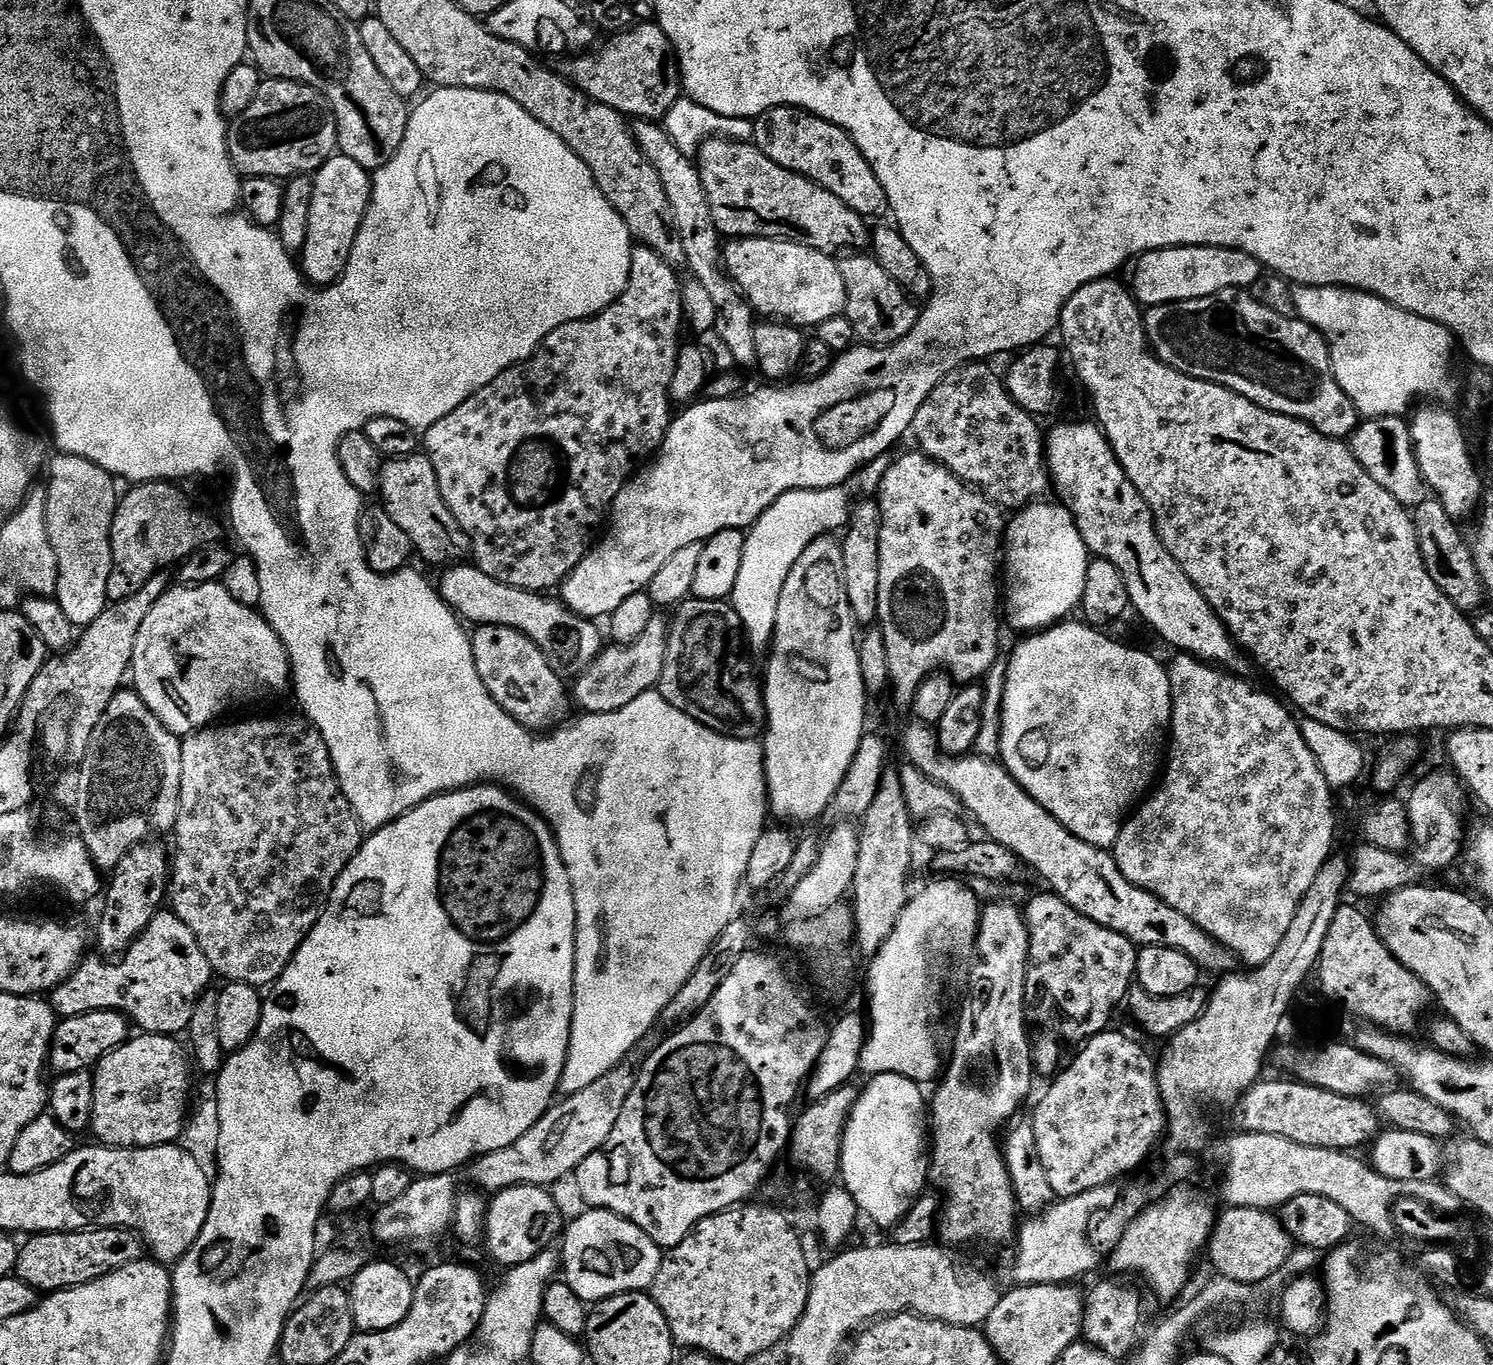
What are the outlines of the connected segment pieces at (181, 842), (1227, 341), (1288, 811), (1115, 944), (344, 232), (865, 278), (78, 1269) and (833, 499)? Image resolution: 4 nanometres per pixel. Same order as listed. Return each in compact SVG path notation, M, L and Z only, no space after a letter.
M260 716L257 720L240 720L237 724L220 722L201 732L193 732L182 740L182 790L174 829L176 856L174 852L174 859L170 864L170 908L176 913L176 917L190 926L190 930L198 938L198 946L202 946L202 954L206 954L217 977L225 976L225 981L234 984L252 984L257 990L263 989L263 984L275 984L286 970L286 966L324 913L324 907L328 905L338 878L360 852L366 839L366 830L361 826L358 814L354 814L342 790L332 765L332 755L322 734L311 720L297 716Z
M1231 288L1206 298L1149 307L1144 312L1144 328L1148 332L1148 343L1158 359L1190 378L1209 380L1212 384L1229 388L1267 412L1305 420L1323 436L1348 438L1358 427L1356 407L1342 386L1338 386L1332 373L1332 356L1327 342L1306 321L1266 310L1266 306L1252 297L1251 291Z
M1180 654L1175 658L1177 660L1173 664L1167 665L1172 687L1172 726L1170 747L1166 752L1166 767L1159 781L1160 789L1158 784L1155 791L1131 813L1130 818L1125 819L1124 827L1120 829L1120 837L1116 839L1114 845L1118 870L1122 870L1124 877L1134 882L1134 886L1145 888L1162 902L1174 906L1178 914L1186 914L1190 922L1206 930L1210 938L1214 938L1232 951L1237 961L1244 963L1245 960L1246 963L1252 964L1248 966L1259 966L1274 958L1274 952L1278 950L1278 946L1282 946L1282 938L1286 938L1290 924L1298 914L1300 904L1314 886L1318 870L1322 870L1324 863L1333 855L1332 843L1336 840L1336 804L1332 801L1334 790L1326 782L1326 774L1322 774L1322 766L1318 758L1314 758L1306 742L1303 727L1298 720L1296 724L1295 718L1274 697L1251 688L1239 675L1221 670L1203 660L1197 660L1194 656Z
M1055 894L1036 896L1024 912L1030 934L1030 958L1025 980L1025 994L1031 1011L1036 1011L1036 1020L1041 1029L1051 1030L1061 1041L1080 1040L1087 1042L1100 1032L1109 1031L1116 1004L1123 1005L1128 989L1133 987L1136 975L1137 945L1122 934L1106 926L1098 926L1090 918L1078 914Z
M334 154L325 162L320 171L315 173L312 185L314 198L310 202L310 226L306 230L306 246L302 253L302 272L313 285L327 286L336 283L350 262L350 254L354 250L354 242L358 238L358 230L368 213L372 201L372 176L369 169L358 166L354 158L343 154Z
M848 254L839 261L839 265L848 295L844 315L854 326L857 341L868 346L887 346L898 343L914 330L921 313L917 301L905 292L901 284L894 282L886 270L882 270L875 256Z
M89 1228L82 1232L42 1232L20 1244L14 1275L37 1293L51 1294L63 1288L77 1288L106 1274L125 1268L130 1262L145 1259L146 1245L139 1232L128 1228Z
M843 487L823 490L796 488L775 500L747 529L742 550L742 570L738 570L738 582L734 582L730 603L736 609L751 643L753 640L764 649L773 643L780 595L798 558L802 558L804 551L819 536L831 533L831 528L847 529L853 505L848 504L844 491Z

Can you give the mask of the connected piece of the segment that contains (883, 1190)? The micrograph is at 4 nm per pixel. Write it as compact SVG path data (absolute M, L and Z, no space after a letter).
M902 1074L873 1076L867 1082L844 1131L840 1176L857 1209L878 1227L892 1230L920 1199L924 1183L930 1180L926 1096L924 1100L921 1085Z

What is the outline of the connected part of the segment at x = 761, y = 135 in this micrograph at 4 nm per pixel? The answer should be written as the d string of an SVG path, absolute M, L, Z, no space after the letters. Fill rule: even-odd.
M771 108L755 117L754 143L764 151L766 158L830 190L858 215L865 218L889 215L886 190L882 190L878 174L874 174L870 162L864 157L862 150L858 150L846 129L811 116L802 108Z

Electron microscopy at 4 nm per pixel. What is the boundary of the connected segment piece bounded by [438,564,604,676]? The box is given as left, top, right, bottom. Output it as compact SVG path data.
M453 565L447 569L438 583L438 591L453 611L467 623L474 622L476 626L510 626L526 634L546 654L552 668L565 675L571 673L577 676L585 672L603 651L602 634L595 621L572 612L559 599L552 600L553 597L541 593L506 586L490 578L476 565L466 565Z

